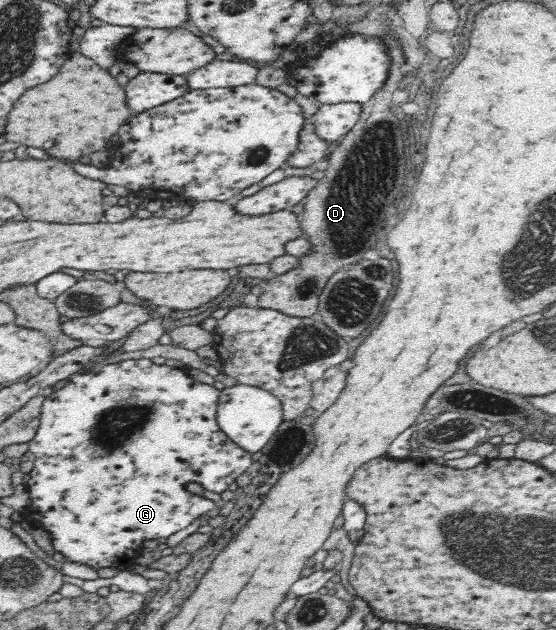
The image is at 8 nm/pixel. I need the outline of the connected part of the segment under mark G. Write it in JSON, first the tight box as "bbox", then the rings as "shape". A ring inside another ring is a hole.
{"bbox":[22,359,251,571],"shape":[[[130,359],[116,364],[99,366],[86,374],[77,373],[70,377],[70,383],[54,390],[45,399],[41,409],[41,425],[35,437],[29,441],[28,451],[34,455],[35,462],[26,491],[30,495],[31,505],[22,514],[28,521],[41,521],[42,526],[51,535],[54,549],[64,555],[65,560],[79,561],[93,566],[96,571],[100,567],[115,567],[118,570],[127,570],[139,555],[140,547],[145,541],[153,541],[159,537],[169,537],[181,529],[191,525],[197,517],[211,511],[215,502],[187,491],[187,483],[199,483],[213,493],[223,493],[231,489],[235,479],[247,471],[251,465],[251,454],[235,445],[220,429],[216,420],[217,406],[219,405],[220,390],[213,384],[205,384],[191,378],[187,370],[172,368],[169,365],[158,365],[150,359]]]}

